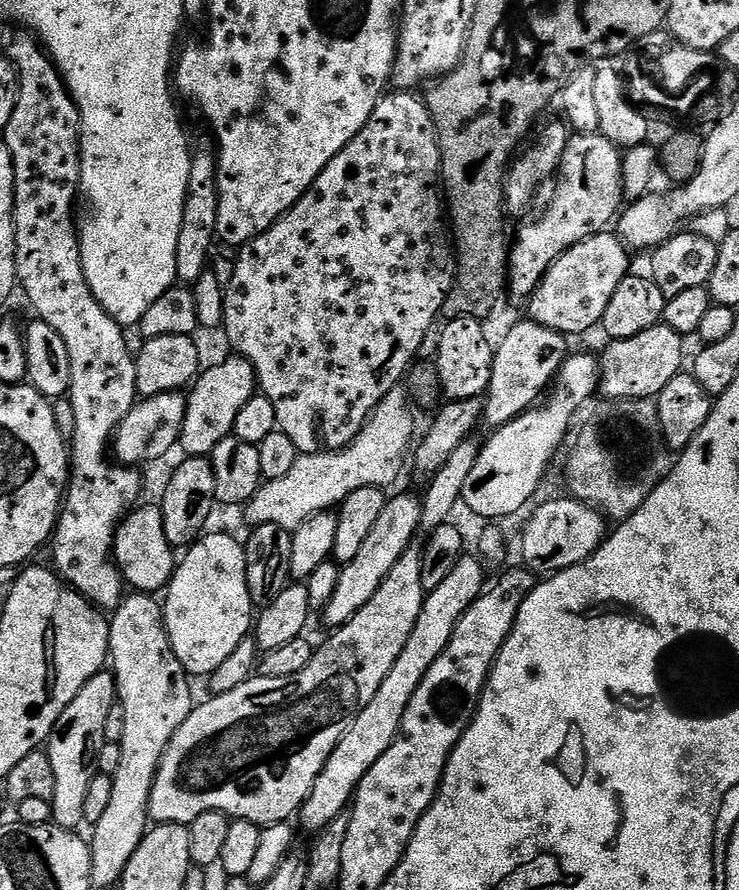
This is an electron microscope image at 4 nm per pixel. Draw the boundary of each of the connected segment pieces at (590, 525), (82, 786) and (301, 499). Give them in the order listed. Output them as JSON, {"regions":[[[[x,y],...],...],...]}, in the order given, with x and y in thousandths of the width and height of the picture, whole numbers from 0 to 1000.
{"regions":[[[[765,557],[731,567],[713,587],[706,600],[710,635],[727,646],[751,646],[760,639],[789,634],[817,610],[823,594],[819,581],[783,562]]],[[[146,753],[133,756],[106,775],[100,789],[89,793],[62,833],[68,861],[73,865],[69,900],[74,929],[103,933],[114,926],[111,906],[116,901],[116,888],[122,888],[122,879],[133,866],[135,838],[142,835],[143,807],[149,807],[149,798],[158,789],[157,761]]],[[[539,434],[528,438],[528,443],[517,447],[507,463],[498,469],[491,483],[467,503],[459,503],[455,508],[413,508],[383,537],[357,539],[344,560],[333,567],[337,590],[369,589],[398,596],[421,580],[464,566],[468,560],[474,560],[474,555],[479,555],[479,551],[524,549],[525,544],[540,537],[547,526],[547,516],[551,512],[553,516],[564,489],[558,461],[560,454],[551,435]]]]}

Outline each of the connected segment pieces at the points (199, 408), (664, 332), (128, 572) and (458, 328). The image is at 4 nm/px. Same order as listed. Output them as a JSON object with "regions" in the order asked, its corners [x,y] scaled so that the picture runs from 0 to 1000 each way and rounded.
{"regions":[[[[314,398],[310,401],[310,404],[303,404],[288,413],[277,412],[253,442],[252,470],[246,474],[242,498],[242,502],[249,503],[250,513],[286,513],[290,501],[295,501],[300,492],[315,489],[314,480],[327,456],[333,456],[333,452],[348,444],[346,417],[341,408],[330,400]]],[[[896,362],[886,364],[880,371],[869,371],[869,375],[863,375],[858,380],[827,383],[821,388],[824,391],[819,393],[817,401],[813,399],[809,404],[812,410],[811,444],[813,446],[817,444],[819,451],[823,452],[888,447],[901,431],[919,421],[927,412],[926,387],[928,387],[927,379],[917,376],[912,371],[907,371],[907,366],[901,366]]],[[[210,565],[194,566],[180,570],[162,585],[152,609],[152,624],[175,662],[189,667],[217,667],[226,662],[233,652],[241,625],[225,604],[222,580],[215,570]]],[[[641,357],[606,360],[602,365],[594,370],[595,384],[587,401],[599,444],[608,451],[654,446],[663,434],[671,401],[667,383],[660,383],[660,373],[655,370],[659,367]]]]}

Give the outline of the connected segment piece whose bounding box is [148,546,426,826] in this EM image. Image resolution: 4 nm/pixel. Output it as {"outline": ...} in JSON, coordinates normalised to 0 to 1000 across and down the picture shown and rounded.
{"outline":[[[563,613],[552,616],[549,622],[544,622],[544,627],[539,627],[533,640],[528,640],[525,648],[517,654],[512,667],[506,667],[506,672],[501,672],[501,676],[495,676],[495,681],[490,681],[490,685],[484,685],[484,690],[479,690],[475,699],[463,706],[453,707],[448,711],[449,716],[434,728],[432,725],[424,731],[419,744],[410,753],[392,761],[383,771],[382,765],[376,762],[360,762],[359,760],[346,757],[342,758],[341,763],[327,766],[327,771],[322,771],[299,782],[288,781],[287,785],[279,789],[277,792],[261,794],[260,801],[252,807],[252,811],[246,811],[246,816],[241,816],[235,829],[230,829],[230,834],[219,847],[217,860],[208,874],[208,883],[203,888],[203,901],[200,902],[202,918],[211,926],[253,927],[260,926],[263,919],[268,919],[268,915],[273,915],[275,912],[303,912],[314,921],[332,921],[333,924],[344,924],[353,928],[379,926],[383,921],[392,920],[394,917],[396,920],[405,913],[407,906],[411,904],[411,898],[419,892],[419,888],[425,883],[425,879],[430,874],[436,861],[441,861],[441,852],[447,852],[452,838],[457,838],[457,834],[465,828],[467,819],[464,817],[455,817],[459,813],[461,816],[470,815],[472,811],[480,809],[482,803],[503,788],[506,780],[512,780],[512,771],[517,771],[517,766],[528,757],[533,744],[539,744],[539,735],[544,735],[544,730],[560,708],[560,699],[566,699],[566,690],[574,680],[576,666],[571,658],[572,635],[574,626],[570,617]]]}

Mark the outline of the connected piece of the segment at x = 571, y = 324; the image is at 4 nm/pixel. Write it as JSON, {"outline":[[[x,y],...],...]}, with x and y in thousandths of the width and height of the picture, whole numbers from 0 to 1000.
{"outline":[[[819,258],[808,265],[778,274],[769,283],[747,296],[747,301],[736,310],[729,324],[713,338],[713,358],[724,364],[739,366],[751,373],[773,375],[773,373],[796,373],[811,365],[820,353],[820,344],[825,344],[825,335],[831,335],[831,326],[851,309],[851,280],[838,264]]]}

